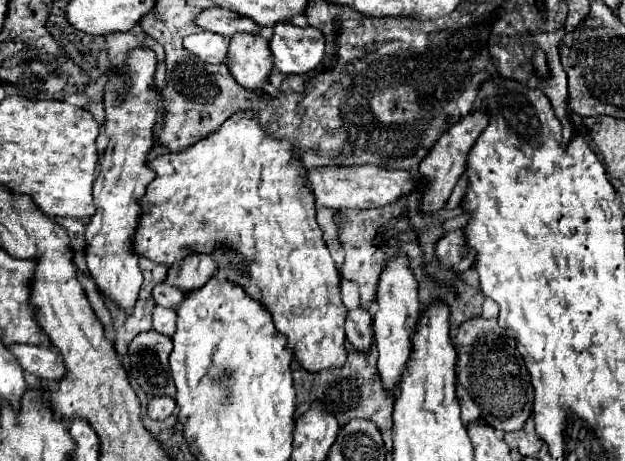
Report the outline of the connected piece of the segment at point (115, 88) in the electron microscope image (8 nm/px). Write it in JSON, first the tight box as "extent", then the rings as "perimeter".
{"extent":[85,49,163,317],"perimeter":[[[135,49],[129,53],[127,59],[127,67],[123,71],[111,71],[109,79],[111,83],[107,85],[107,93],[105,93],[105,117],[107,117],[107,135],[109,135],[109,145],[103,151],[103,159],[99,163],[99,177],[93,185],[93,205],[97,207],[95,215],[91,217],[87,231],[85,231],[85,259],[87,259],[87,267],[89,267],[89,275],[95,281],[99,293],[113,301],[127,317],[133,315],[133,307],[137,301],[137,293],[141,289],[143,283],[143,273],[137,265],[135,253],[131,253],[131,249],[127,249],[127,245],[131,243],[131,233],[135,233],[135,217],[139,217],[139,197],[143,197],[143,189],[147,189],[151,177],[155,177],[155,173],[151,173],[145,163],[147,163],[147,153],[153,145],[153,129],[159,127],[159,123],[163,121],[163,109],[161,109],[161,97],[153,85],[153,73],[155,73],[155,53],[149,49]]]}

